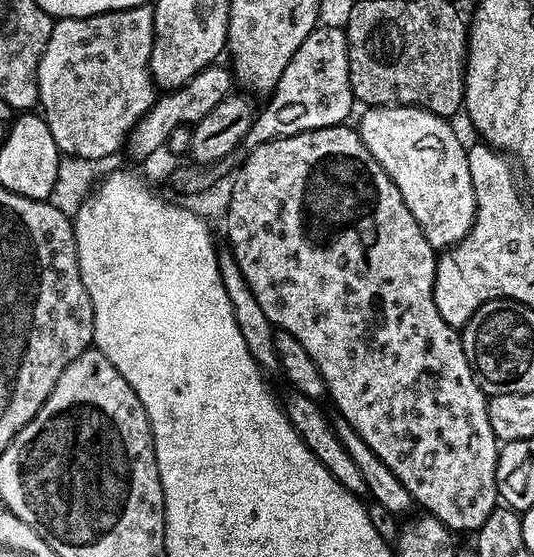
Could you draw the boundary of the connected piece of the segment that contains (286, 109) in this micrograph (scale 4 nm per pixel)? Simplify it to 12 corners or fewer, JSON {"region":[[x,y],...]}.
{"region":[[318,25],[242,144],[183,166],[205,192],[259,144],[342,125],[355,99],[344,29]]}

